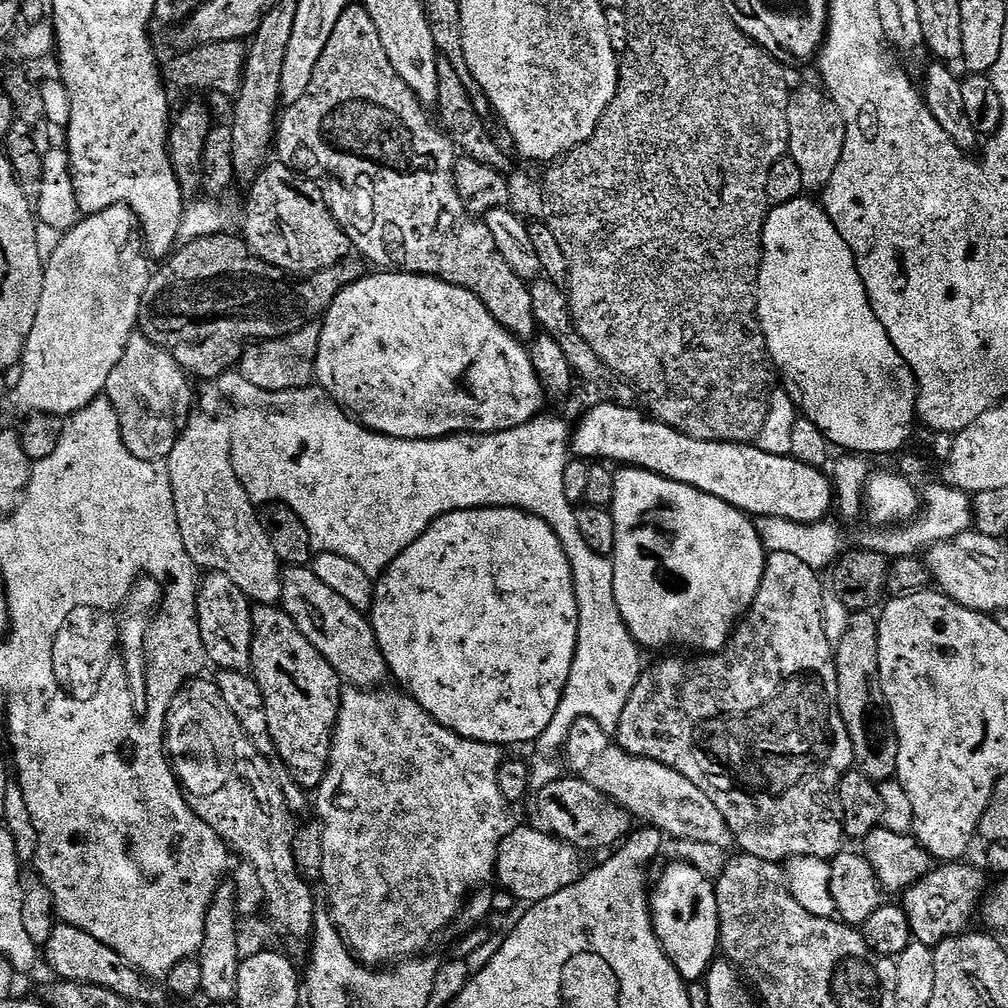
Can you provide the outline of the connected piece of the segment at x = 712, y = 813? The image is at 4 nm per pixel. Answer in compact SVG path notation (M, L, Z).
M589 723L587 727L588 732L583 732L580 726L573 727L562 749L562 756L568 759L567 771L577 780L594 786L594 790L618 802L618 806L625 808L637 821L645 820L645 825L664 833L665 837L710 842L710 846L725 850L733 847L734 837L726 818L722 818L722 810L718 810L690 778L678 774L678 770L670 766L631 756L597 724Z

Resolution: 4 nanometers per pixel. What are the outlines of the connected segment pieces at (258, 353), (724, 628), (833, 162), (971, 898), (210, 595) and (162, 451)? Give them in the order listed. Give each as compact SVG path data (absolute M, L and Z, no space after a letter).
M308 324L305 328L297 327L289 336L279 336L273 340L257 340L245 347L240 354L238 371L250 386L258 386L258 390L270 390L271 392L285 392L295 388L307 388L313 383L316 371L316 351L320 341L320 324Z
M624 466L619 471L613 475L614 492L610 511L614 522L614 550L610 559L614 566L614 598L618 602L618 610L622 614L624 624L636 643L644 650L672 648L677 644L680 648L693 648L691 651L696 654L721 652L732 638L734 625L756 601L758 586L762 582L766 549L760 541L755 523L734 505L728 505L721 498L712 497L711 494L703 493L702 490L694 489L690 485L668 481L666 477L647 472L646 469Z
M803 86L797 88L797 92L795 89L788 97L788 155L798 162L805 189L823 190L842 158L846 126L840 107L827 92Z
M944 862L933 867L902 893L902 907L910 922L915 943L935 946L946 938L969 931L972 915L977 915L986 892L985 873L969 862Z
M208 572L200 581L196 595L198 630L202 634L202 646L209 661L217 669L229 668L235 672L248 672L252 666L252 610L247 596L226 578L226 574Z
M133 334L128 339L126 350L118 366L114 366L104 392L115 423L116 420L120 423L120 440L134 459L167 458L170 450L174 450L174 442L178 442L194 403L194 388L188 385L187 379L184 369L174 362L169 352L142 334Z

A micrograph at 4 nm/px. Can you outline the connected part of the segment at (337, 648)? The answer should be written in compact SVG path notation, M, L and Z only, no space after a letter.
M288 566L283 569L279 607L283 608L284 613L291 618L294 626L298 626L298 630L302 630L302 634L310 642L310 646L314 646L314 650L318 650L318 654L322 654L322 658L326 658L326 662L330 662L330 666L345 685L372 690L383 685L380 683L384 679L386 681L389 679L388 663L384 661L384 655L380 653L371 619L354 606L350 606L350 602L346 602L346 598L334 594L334 590L330 590L330 586L326 586L326 582L322 582L322 578L318 578L318 574L314 574L311 567Z

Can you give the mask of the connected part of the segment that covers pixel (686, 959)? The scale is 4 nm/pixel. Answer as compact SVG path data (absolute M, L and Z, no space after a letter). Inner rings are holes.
M683 862L672 864L651 885L650 907L658 942L678 974L685 982L703 981L720 947L720 919L713 881L694 866Z

